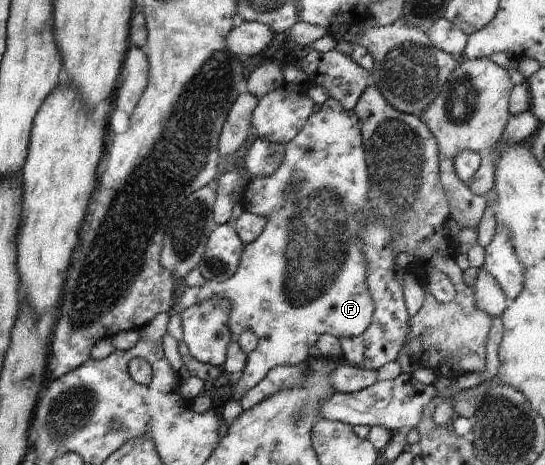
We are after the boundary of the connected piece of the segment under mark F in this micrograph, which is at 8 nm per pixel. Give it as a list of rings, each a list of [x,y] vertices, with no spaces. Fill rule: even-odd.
[[[329,97],[322,105],[318,112],[313,113],[305,123],[305,126],[297,133],[297,136],[293,137],[286,146],[284,152],[284,159],[279,165],[277,170],[274,170],[269,176],[253,178],[248,182],[246,186],[244,196],[241,200],[241,205],[248,213],[255,213],[262,217],[267,217],[267,224],[263,227],[262,233],[250,243],[247,243],[243,247],[241,253],[240,265],[237,272],[233,274],[231,278],[221,281],[205,281],[200,287],[188,287],[185,286],[181,300],[179,300],[180,306],[176,309],[179,310],[189,308],[191,305],[202,303],[203,301],[225,300],[230,310],[228,326],[233,329],[233,332],[243,332],[251,330],[257,335],[258,345],[257,348],[250,353],[247,353],[247,362],[245,368],[242,370],[243,376],[237,382],[235,386],[235,394],[232,398],[241,398],[250,388],[257,386],[261,382],[267,373],[278,366],[283,365],[301,365],[306,364],[310,356],[310,346],[316,344],[316,340],[319,335],[332,334],[339,337],[356,337],[362,335],[372,321],[374,304],[369,294],[366,278],[367,261],[364,259],[362,249],[358,245],[358,230],[364,223],[364,214],[366,208],[369,206],[368,194],[370,192],[370,180],[369,171],[367,168],[367,161],[365,156],[365,149],[363,148],[361,127],[359,117],[355,114],[354,110],[347,110],[340,102],[337,102],[333,97]],[[293,173],[301,173],[302,178],[297,185],[292,184]],[[295,187],[296,190],[291,193],[290,190]]]

